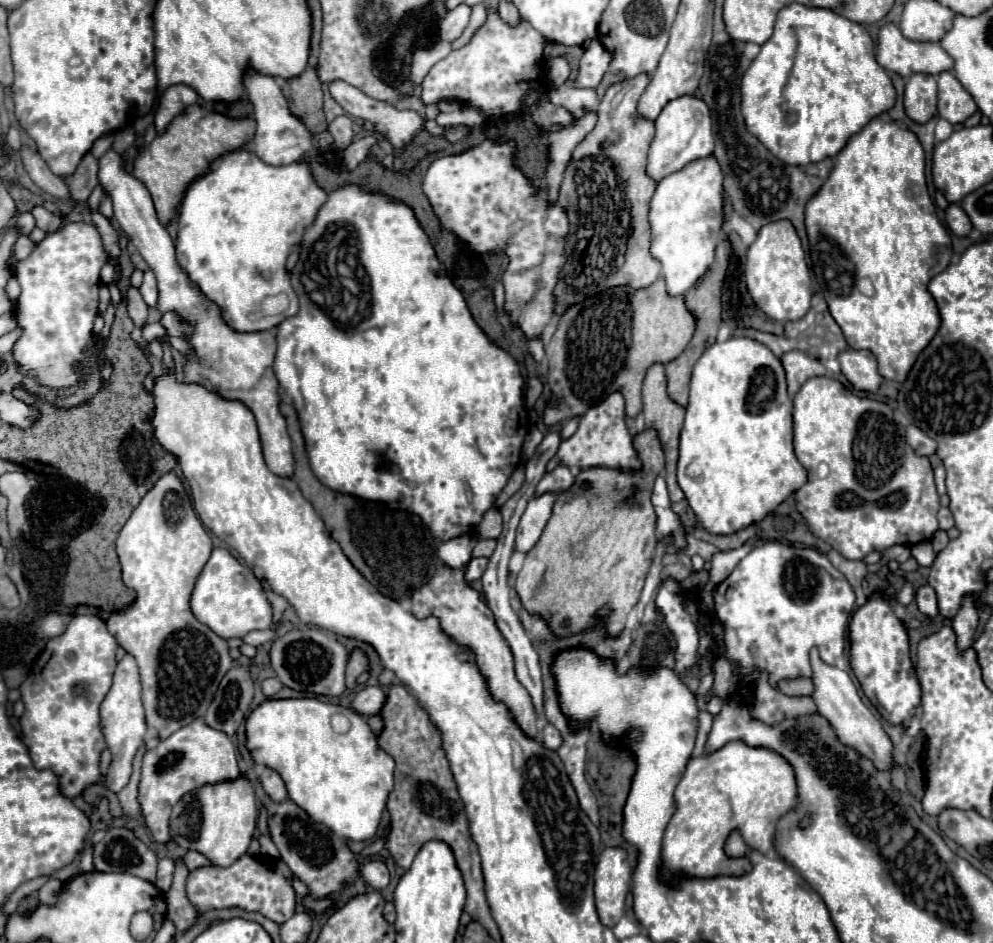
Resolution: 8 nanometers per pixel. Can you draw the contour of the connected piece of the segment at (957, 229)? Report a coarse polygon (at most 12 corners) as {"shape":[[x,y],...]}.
{"shape":[[951,203],[945,211],[949,229],[955,235],[969,235],[967,213]]}

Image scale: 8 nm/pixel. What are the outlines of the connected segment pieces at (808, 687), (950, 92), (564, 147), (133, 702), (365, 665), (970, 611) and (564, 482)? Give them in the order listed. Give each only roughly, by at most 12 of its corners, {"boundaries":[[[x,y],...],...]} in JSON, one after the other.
{"boundaries":[[[811,679],[781,681],[779,691],[789,697],[811,697]],[[951,71],[937,77],[939,115],[965,123],[977,105]],[[585,113],[573,129],[547,135],[551,161],[545,183],[549,201],[557,199],[567,161],[593,129],[595,113]],[[135,661],[117,663],[101,703],[117,793],[147,731]],[[355,647],[347,663],[347,687],[355,689],[357,677],[369,669],[369,655]],[[967,597],[953,617],[957,649],[973,645],[977,629],[975,601]],[[567,467],[543,475],[535,495],[561,493],[575,481]]]}

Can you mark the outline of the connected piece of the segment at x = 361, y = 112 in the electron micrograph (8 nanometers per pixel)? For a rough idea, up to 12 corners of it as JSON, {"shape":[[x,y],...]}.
{"shape":[[331,83],[351,117],[371,121],[373,131],[405,149],[421,129],[435,137],[449,127],[367,97],[357,87]]}

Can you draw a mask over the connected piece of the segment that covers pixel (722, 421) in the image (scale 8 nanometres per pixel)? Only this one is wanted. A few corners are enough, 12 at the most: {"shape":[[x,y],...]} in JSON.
{"shape":[[733,337],[695,363],[677,483],[733,535],[805,485],[785,371]]}

